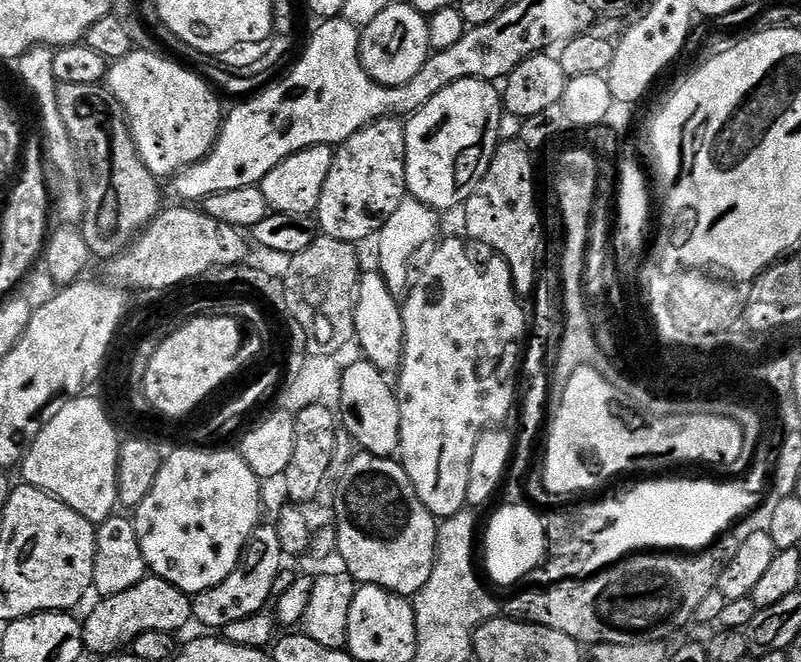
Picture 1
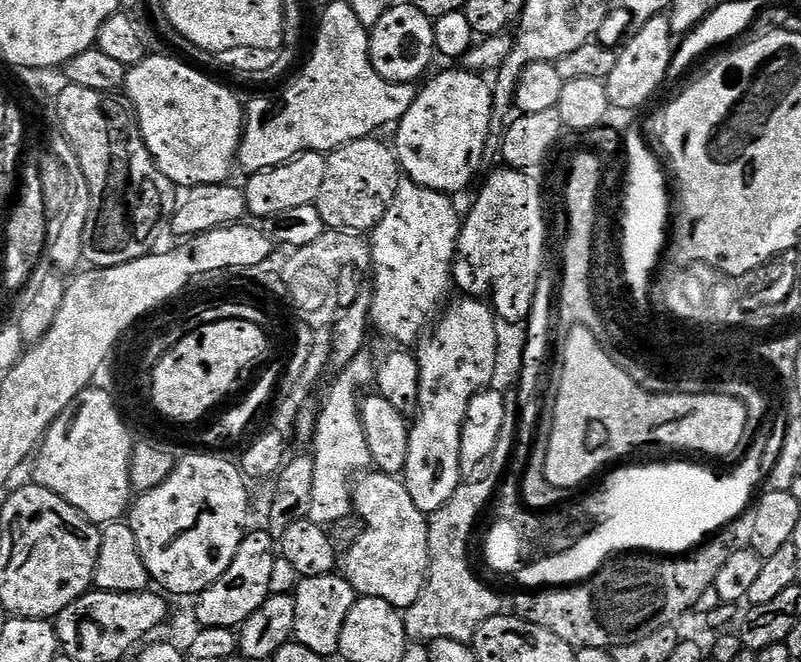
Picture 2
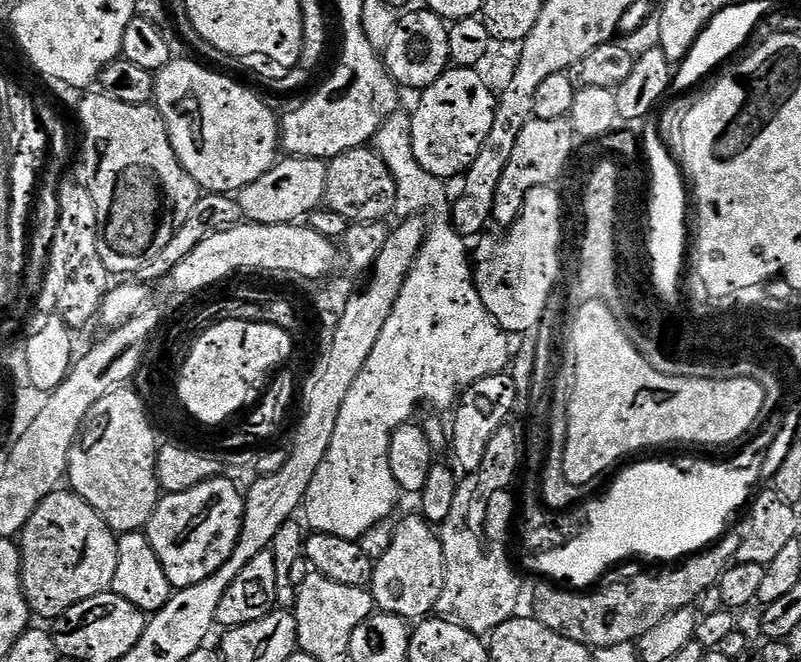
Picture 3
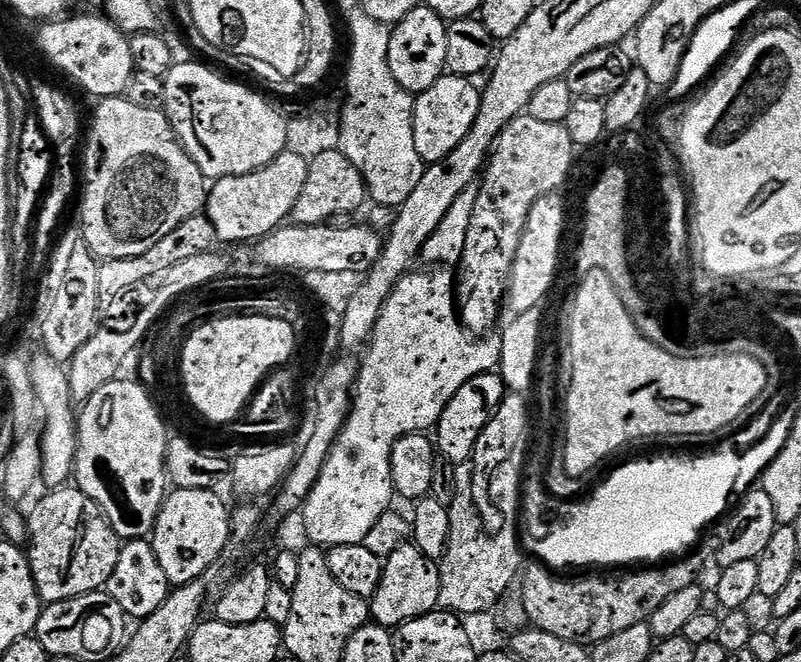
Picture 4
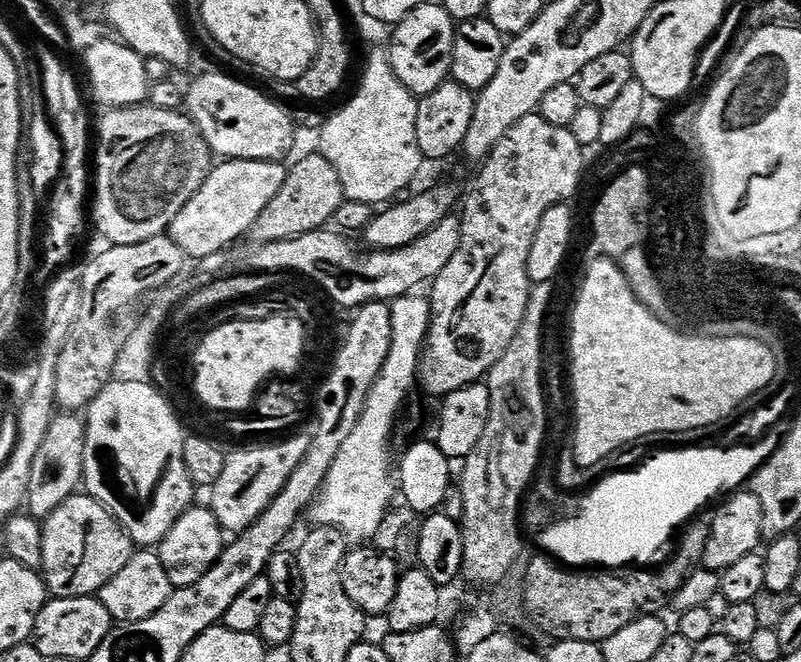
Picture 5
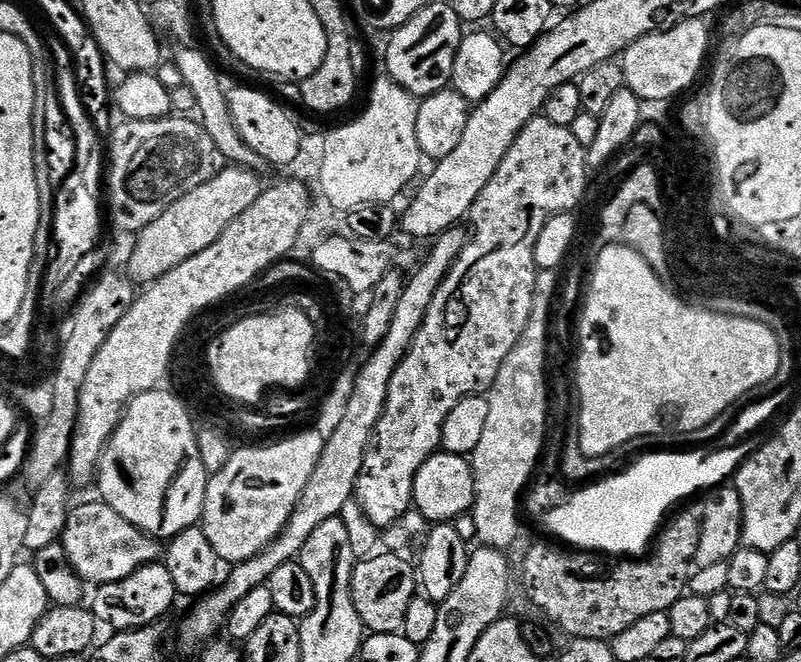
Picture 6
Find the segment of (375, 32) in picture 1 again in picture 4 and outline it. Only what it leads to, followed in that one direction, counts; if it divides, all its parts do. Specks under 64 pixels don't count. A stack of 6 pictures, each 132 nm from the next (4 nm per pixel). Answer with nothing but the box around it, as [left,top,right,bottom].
[388,6,448,94]

